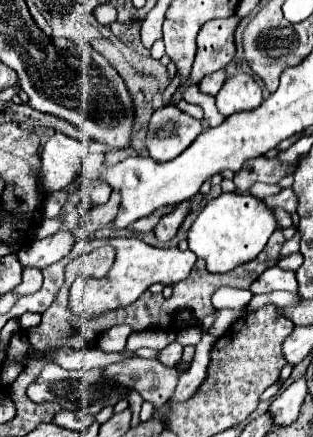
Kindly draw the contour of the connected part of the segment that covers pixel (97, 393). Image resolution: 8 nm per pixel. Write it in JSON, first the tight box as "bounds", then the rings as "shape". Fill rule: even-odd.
{"bounds":[27,365,129,417],"shape":[[[45,365],[37,381],[33,381],[27,389],[27,395],[31,401],[43,403],[43,401],[57,401],[63,409],[81,409],[87,415],[95,417],[103,407],[117,405],[117,401],[125,399],[129,395],[127,385],[119,385],[113,379],[105,379],[103,369],[83,369],[83,371],[69,371],[61,369],[61,365]]]}

